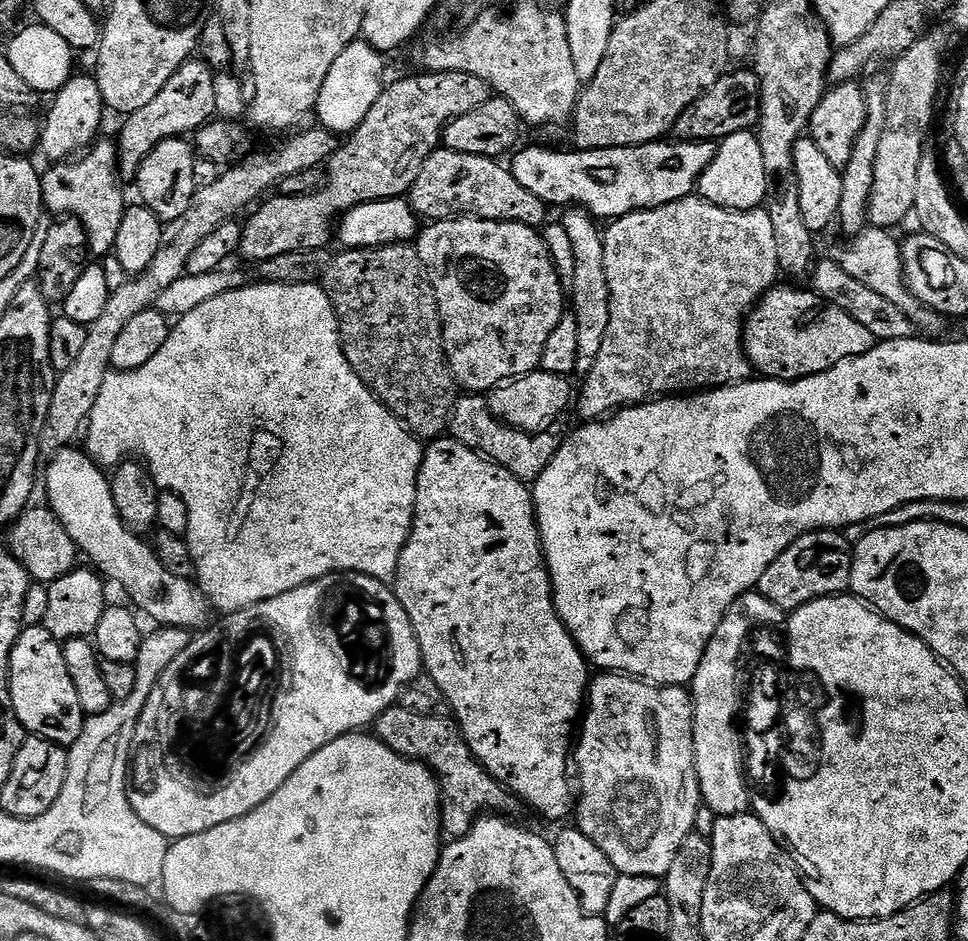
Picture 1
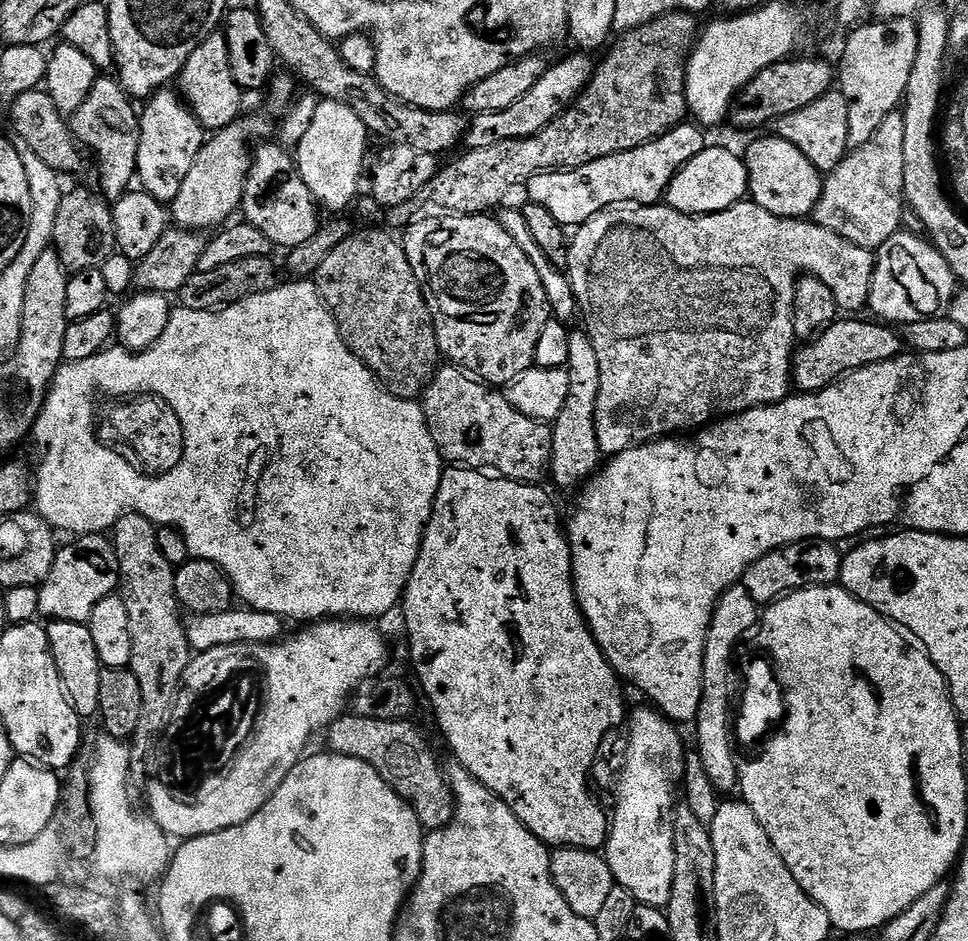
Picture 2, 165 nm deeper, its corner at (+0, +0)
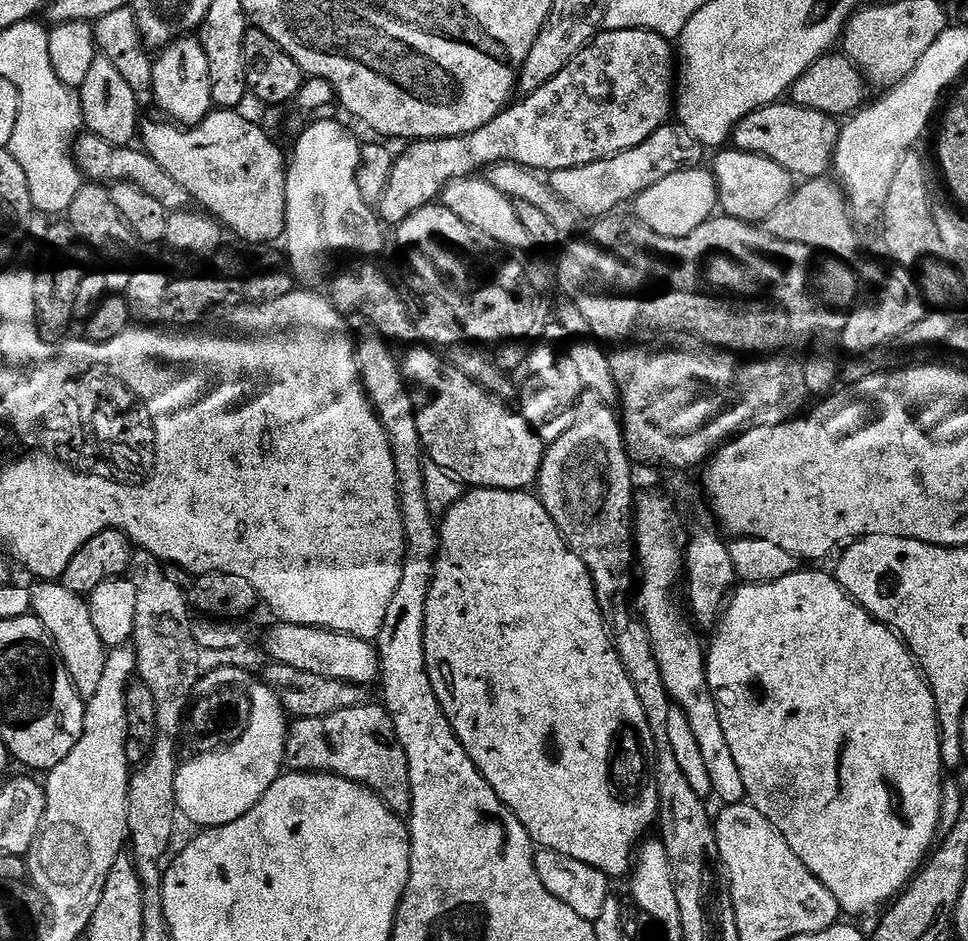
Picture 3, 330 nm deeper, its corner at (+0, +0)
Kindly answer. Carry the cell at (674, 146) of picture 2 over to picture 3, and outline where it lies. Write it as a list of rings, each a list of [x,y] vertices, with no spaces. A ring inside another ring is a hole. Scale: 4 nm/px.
[[[669,122],[662,125],[650,138],[646,138],[646,142],[627,148],[625,152],[615,152],[613,156],[577,168],[551,173],[550,183],[564,200],[577,206],[581,213],[593,212],[593,217],[599,218],[619,209],[616,207],[623,200],[631,201],[640,192],[666,178],[667,175],[699,165],[704,155],[704,145],[698,142],[698,138],[694,138],[694,134],[690,134],[690,130],[686,130],[679,122]]]

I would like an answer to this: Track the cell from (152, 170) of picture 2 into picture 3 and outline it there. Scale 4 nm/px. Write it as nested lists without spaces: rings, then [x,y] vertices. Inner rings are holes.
[[[181,34],[171,44],[165,44],[155,57],[152,69],[154,78],[150,96],[156,99],[157,106],[168,115],[165,117],[177,124],[191,126],[202,122],[213,111],[210,62],[206,58],[206,50],[195,35]]]

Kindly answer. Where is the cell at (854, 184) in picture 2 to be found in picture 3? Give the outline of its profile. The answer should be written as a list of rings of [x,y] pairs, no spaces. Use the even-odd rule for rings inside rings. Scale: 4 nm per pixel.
[[[827,175],[805,179],[801,184],[804,184],[801,188],[800,185],[793,187],[786,202],[782,202],[772,214],[765,217],[765,229],[780,240],[797,241],[821,254],[838,256],[845,262],[852,262],[860,252],[860,236],[852,225],[854,212],[843,187]]]

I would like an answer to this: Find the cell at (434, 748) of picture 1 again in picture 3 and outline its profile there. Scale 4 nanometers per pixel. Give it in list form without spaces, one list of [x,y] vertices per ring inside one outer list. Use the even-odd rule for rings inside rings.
[[[365,702],[329,716],[297,719],[288,729],[284,758],[292,772],[331,774],[363,784],[393,812],[407,814],[412,811],[412,795],[406,754],[396,740],[392,716],[387,708],[376,704]]]

